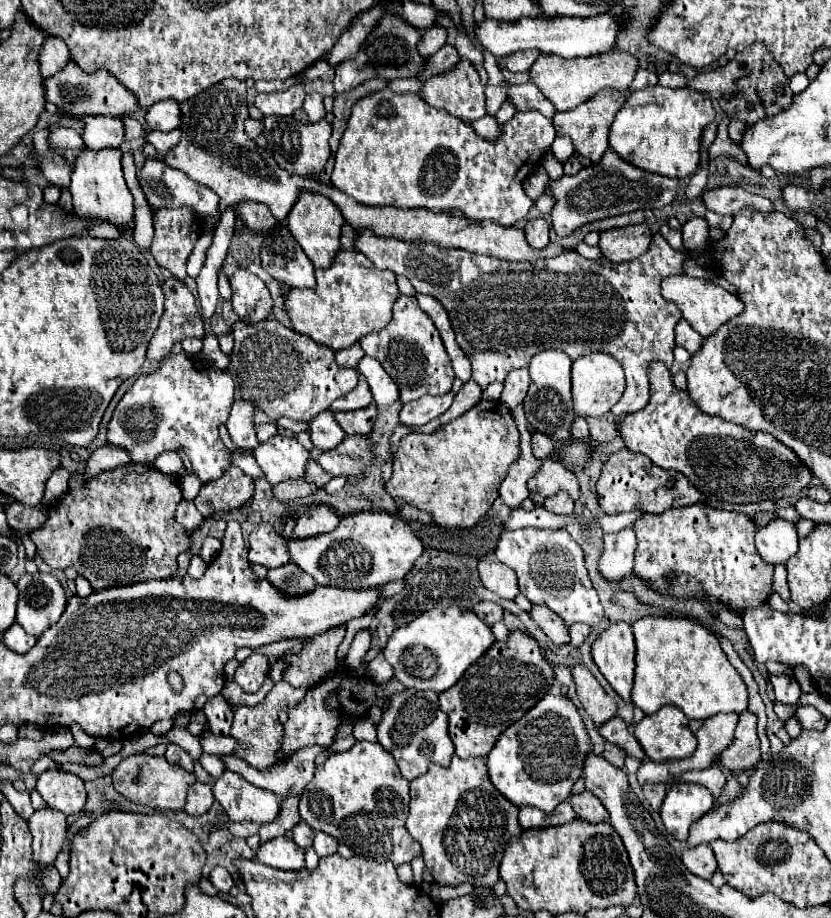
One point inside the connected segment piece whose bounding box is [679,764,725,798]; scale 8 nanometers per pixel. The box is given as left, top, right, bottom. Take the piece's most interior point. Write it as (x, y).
(713, 778)

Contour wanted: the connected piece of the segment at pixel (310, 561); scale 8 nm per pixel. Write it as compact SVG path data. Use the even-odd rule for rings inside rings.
M369 510L343 516L341 524L329 534L319 534L307 540L291 538L287 542L287 550L291 560L303 572L311 574L317 584L359 590L405 578L413 562L421 556L423 544L399 516Z

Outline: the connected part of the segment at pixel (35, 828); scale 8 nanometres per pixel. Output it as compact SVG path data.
M53 808L35 810L35 814L29 818L29 830L33 834L35 860L41 866L53 864L67 836L67 816Z

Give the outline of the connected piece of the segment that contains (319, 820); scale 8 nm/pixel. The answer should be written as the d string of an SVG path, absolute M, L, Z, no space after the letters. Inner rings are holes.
M355 742L349 752L331 754L323 766L315 770L315 778L305 786L299 802L301 818L313 828L321 830L341 844L349 846L357 856L385 862L391 860L395 866L409 864L417 856L421 856L421 846L411 838L405 828L409 810L409 782L401 776L397 762L387 750L379 746L379 742Z

